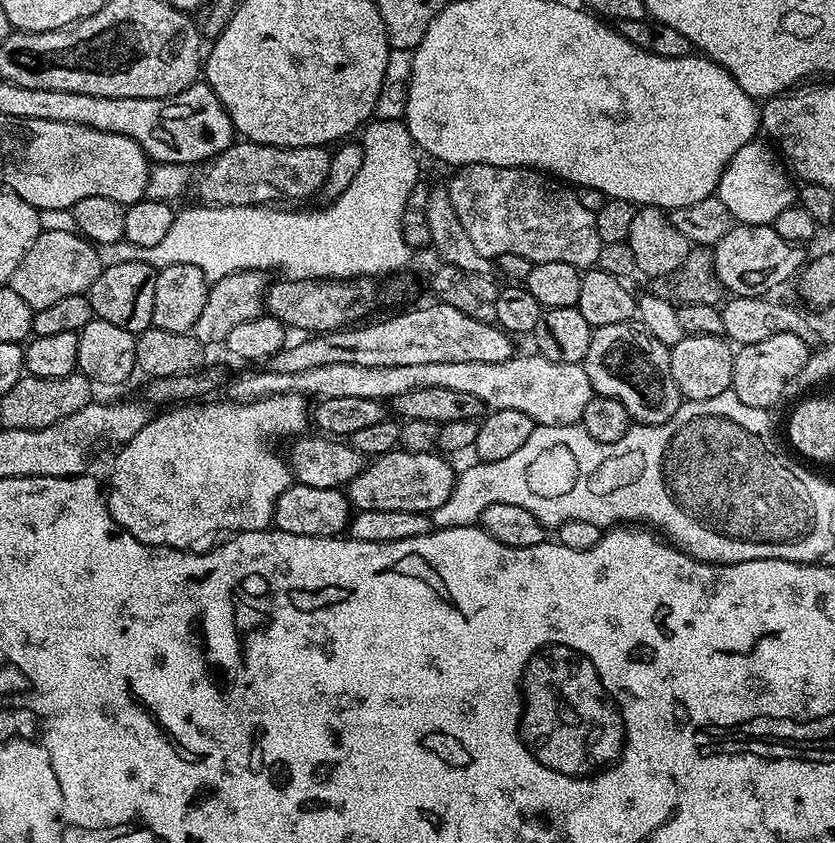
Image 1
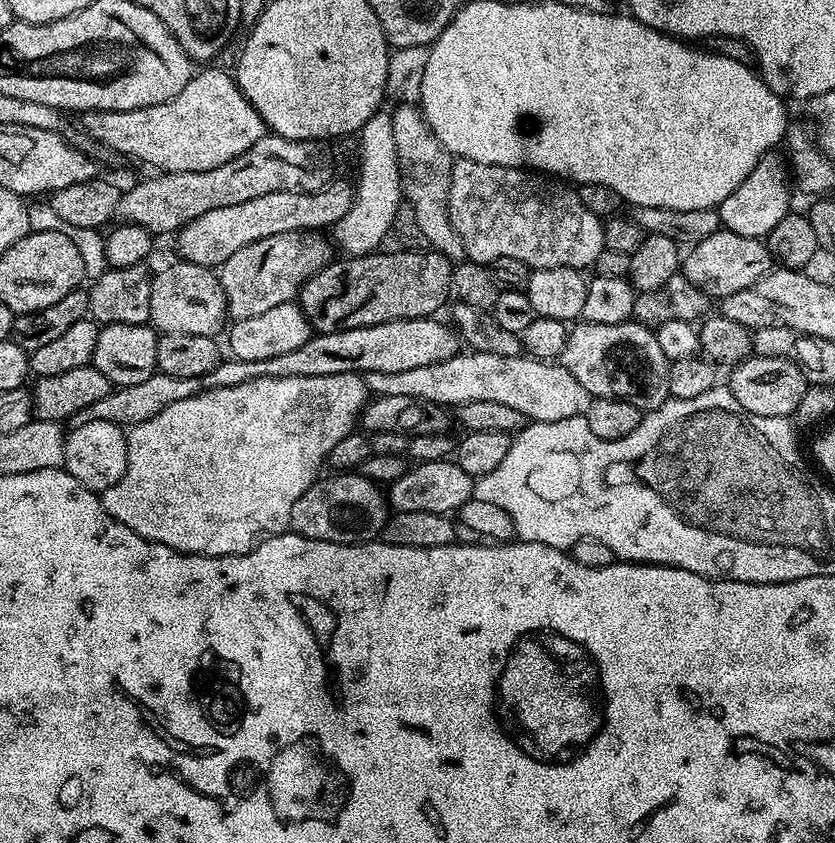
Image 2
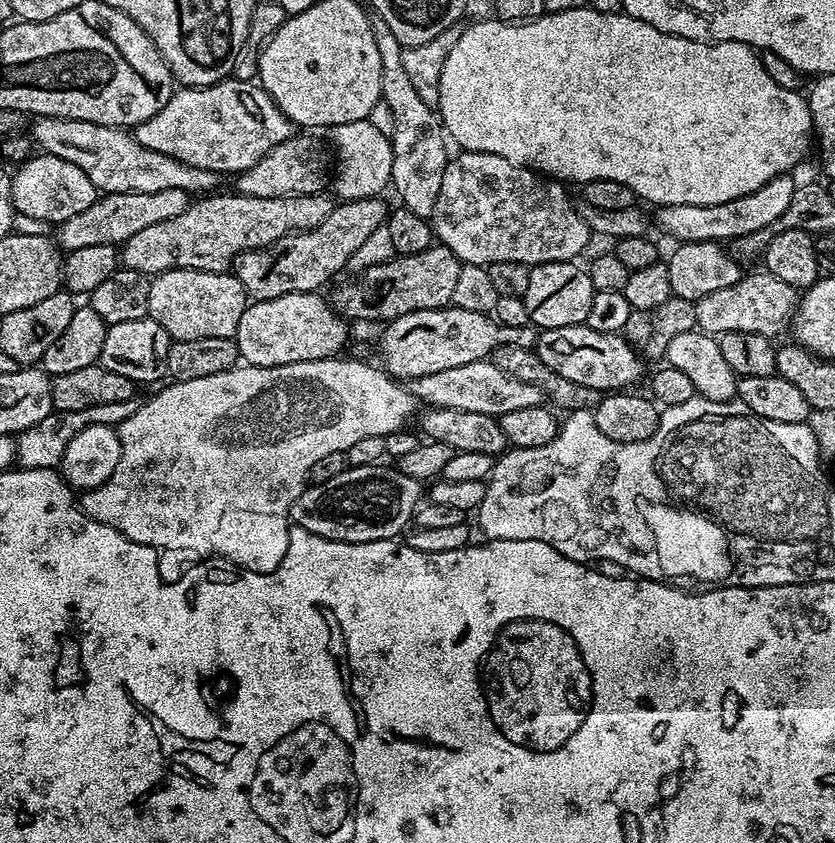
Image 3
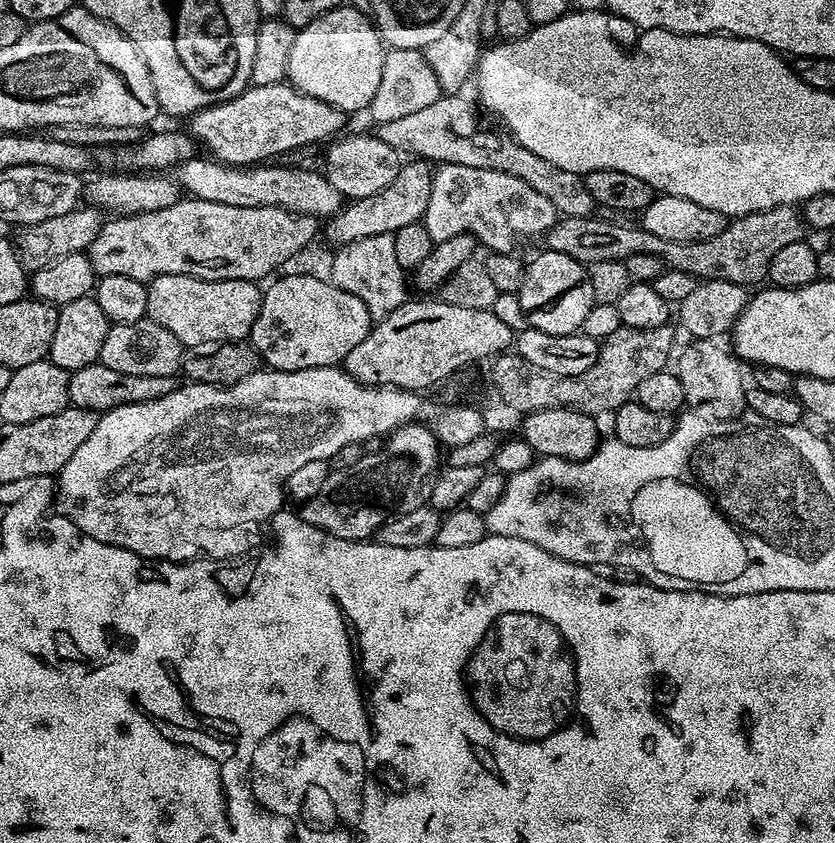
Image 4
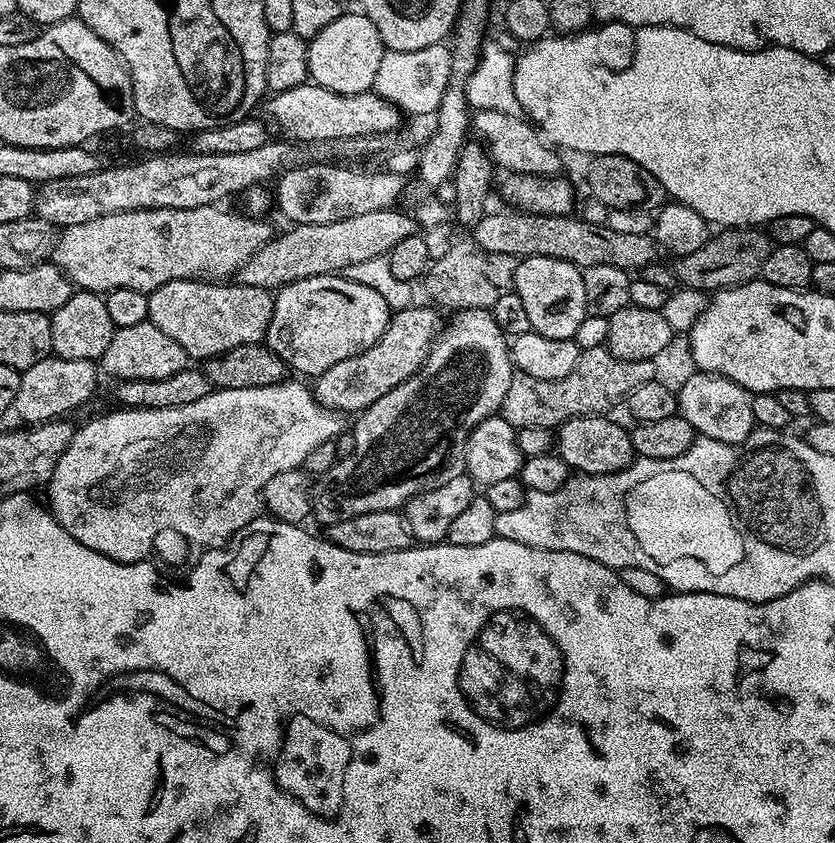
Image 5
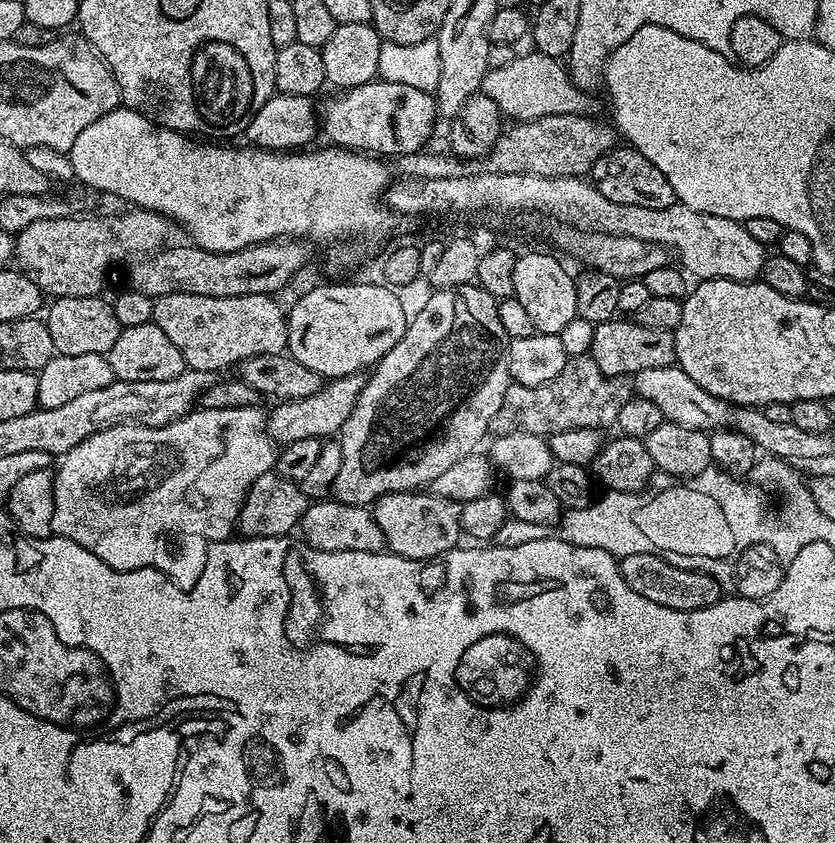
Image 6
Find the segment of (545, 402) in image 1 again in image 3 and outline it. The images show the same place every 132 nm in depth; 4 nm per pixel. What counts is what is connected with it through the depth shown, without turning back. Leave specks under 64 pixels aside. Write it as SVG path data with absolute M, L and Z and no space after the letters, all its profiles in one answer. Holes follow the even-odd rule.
M488 360L470 362L466 366L454 366L451 370L438 370L438 374L426 374L426 378L407 381L408 393L416 397L421 405L433 408L453 408L454 410L474 410L478 414L500 417L510 414L510 410L522 410L525 406L538 406L542 394L538 386L522 382L506 370L498 370Z

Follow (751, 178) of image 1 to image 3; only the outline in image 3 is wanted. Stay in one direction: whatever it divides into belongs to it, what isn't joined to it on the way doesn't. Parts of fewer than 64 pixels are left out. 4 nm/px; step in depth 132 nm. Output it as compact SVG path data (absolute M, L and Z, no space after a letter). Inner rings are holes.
M791 175L776 176L770 182L766 182L766 186L762 186L758 190L754 190L754 194L746 194L742 198L734 198L730 202L722 202L714 206L670 206L669 204L661 204L655 209L654 224L661 228L668 236L673 236L673 241L689 244L690 242L731 242L742 238L742 234L754 234L763 228L771 228L775 220L780 220L782 214L786 214L786 206L790 206L790 202L794 198L794 190L797 181L791 180Z

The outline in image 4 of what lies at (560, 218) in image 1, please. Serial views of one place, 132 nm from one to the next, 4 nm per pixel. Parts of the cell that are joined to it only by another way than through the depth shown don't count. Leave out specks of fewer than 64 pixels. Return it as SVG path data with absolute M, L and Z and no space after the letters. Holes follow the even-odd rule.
M457 164L439 165L432 173L430 202L422 221L433 244L446 242L454 234L472 232L480 220L480 204L476 200L492 200L492 245L493 252L516 252L523 240L543 237L558 219L556 207L534 190L530 182L514 178L514 174L502 174L498 170L482 170L474 166Z

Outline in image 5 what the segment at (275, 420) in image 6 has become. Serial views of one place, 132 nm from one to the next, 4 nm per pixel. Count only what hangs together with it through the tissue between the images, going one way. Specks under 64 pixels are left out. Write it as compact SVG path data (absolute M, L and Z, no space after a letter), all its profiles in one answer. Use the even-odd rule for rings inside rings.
M411 306L400 311L393 311L382 338L378 338L378 342L374 342L374 346L370 346L370 350L362 350L362 354L358 354L354 358L342 358L342 362L334 362L334 366L330 366L330 370L315 377L314 391L319 404L332 412L359 414L365 412L370 406L374 406L374 402L378 402L378 398L382 398L382 394L390 394L390 390L394 390L394 386L406 382L406 378L413 376L422 366L433 340L436 339L437 332L442 327L442 319L440 320L439 316L441 313L435 307L427 307Z

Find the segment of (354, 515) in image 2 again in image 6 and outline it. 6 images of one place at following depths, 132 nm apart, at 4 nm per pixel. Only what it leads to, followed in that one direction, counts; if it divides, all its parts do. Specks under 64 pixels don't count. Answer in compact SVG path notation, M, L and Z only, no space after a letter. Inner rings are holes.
M463 284L457 288L438 288L431 293L433 296L421 306L408 321L406 334L395 346L385 354L380 363L371 369L370 375L364 381L364 389L350 412L350 418L340 427L338 443L342 446L342 470L338 470L338 478L334 478L331 499L349 504L350 506L371 506L379 496L391 492L410 492L421 486L431 485L438 474L450 470L454 462L473 455L477 451L476 443L493 427L498 410L502 406L502 398L506 398L506 390L510 383L508 375L508 342L506 330L502 330L502 321L498 318L498 301L479 284Z

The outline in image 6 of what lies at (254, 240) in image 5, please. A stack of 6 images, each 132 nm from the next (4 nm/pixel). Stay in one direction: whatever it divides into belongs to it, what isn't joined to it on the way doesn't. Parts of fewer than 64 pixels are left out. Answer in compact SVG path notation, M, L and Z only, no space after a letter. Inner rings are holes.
M143 210L129 212L132 212L129 216L100 216L97 220L79 220L76 214L42 218L42 222L34 222L26 230L15 233L15 263L19 271L40 287L45 297L100 296L108 271L119 260L159 252L169 243L169 217Z

